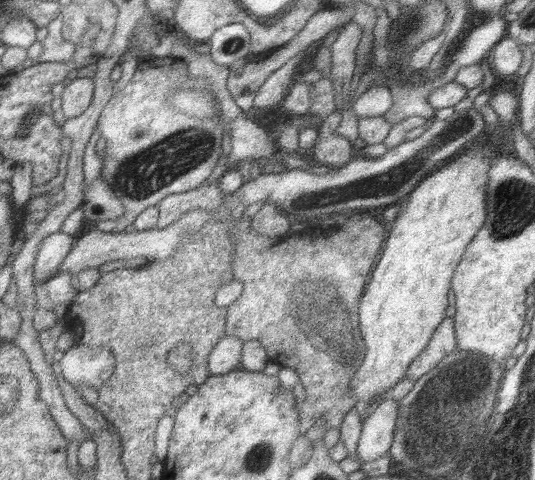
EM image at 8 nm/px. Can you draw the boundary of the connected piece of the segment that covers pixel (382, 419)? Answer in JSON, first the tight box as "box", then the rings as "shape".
{"box":[357,398,399,462],"shape":[[[383,398],[379,406],[363,418],[361,438],[357,444],[357,458],[359,462],[371,462],[381,458],[391,450],[395,426],[397,426],[397,408],[399,402],[391,398]]]}

